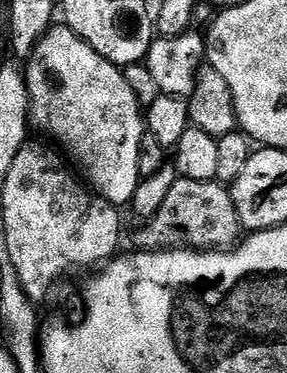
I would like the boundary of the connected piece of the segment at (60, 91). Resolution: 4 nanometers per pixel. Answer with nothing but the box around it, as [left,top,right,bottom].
[23,23,147,207]

